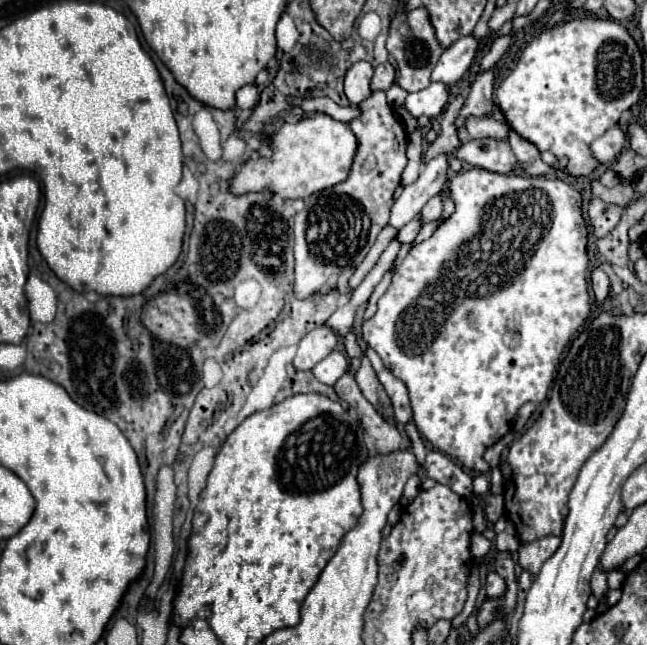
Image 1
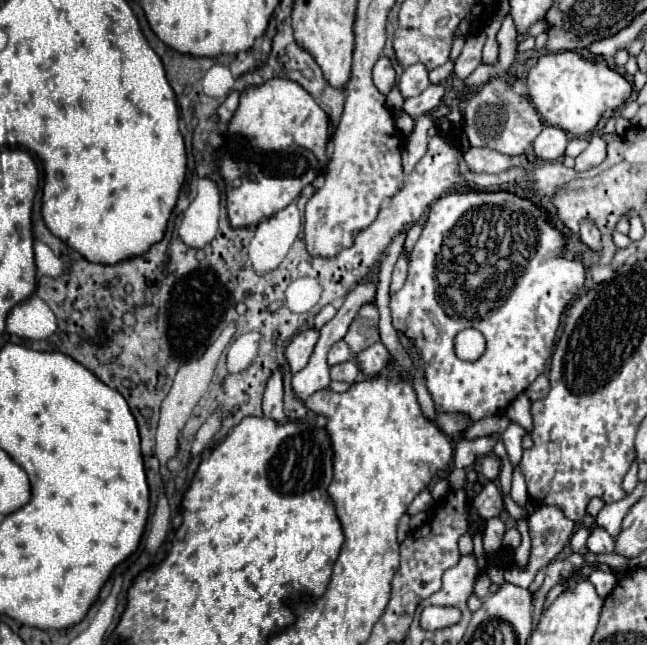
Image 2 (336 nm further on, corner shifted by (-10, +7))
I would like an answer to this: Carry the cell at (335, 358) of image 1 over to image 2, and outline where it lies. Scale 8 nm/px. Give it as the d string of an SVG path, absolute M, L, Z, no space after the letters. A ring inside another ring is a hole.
M338 341L338 343L334 343L334 345L330 347L330 351L328 351L328 363L330 363L330 365L344 363L344 361L348 361L348 359L352 359L352 353L350 353L350 347L348 347L344 341Z

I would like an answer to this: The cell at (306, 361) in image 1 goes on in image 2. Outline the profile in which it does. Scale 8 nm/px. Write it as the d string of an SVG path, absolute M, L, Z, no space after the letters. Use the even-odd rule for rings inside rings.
M304 329L288 343L284 355L286 355L288 363L290 363L290 371L292 373L298 373L300 369L306 367L310 355L312 355L312 349L316 345L316 339L318 339L318 331L316 329Z

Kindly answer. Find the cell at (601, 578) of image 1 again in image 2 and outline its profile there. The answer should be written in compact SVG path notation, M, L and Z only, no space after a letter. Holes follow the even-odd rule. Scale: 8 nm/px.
M594 527L590 531L590 537L588 537L588 549L592 553L612 553L614 551L614 539L602 527Z

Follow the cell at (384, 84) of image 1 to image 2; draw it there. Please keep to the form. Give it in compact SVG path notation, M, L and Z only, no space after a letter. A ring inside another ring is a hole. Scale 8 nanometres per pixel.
M382 55L374 65L374 85L382 95L388 95L388 91L394 87L394 79L396 79L396 73L392 69L392 63L388 57Z

